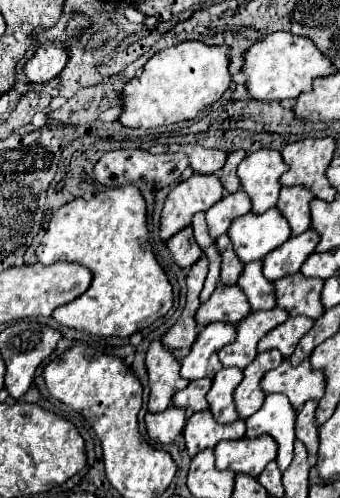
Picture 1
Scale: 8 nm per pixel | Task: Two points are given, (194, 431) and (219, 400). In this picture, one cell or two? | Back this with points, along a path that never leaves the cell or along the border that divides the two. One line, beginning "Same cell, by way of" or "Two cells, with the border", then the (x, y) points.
Two cells, with the border (209, 410), (216, 418), (216, 421), (221, 422), (221, 424), (233, 423), (239, 418)

